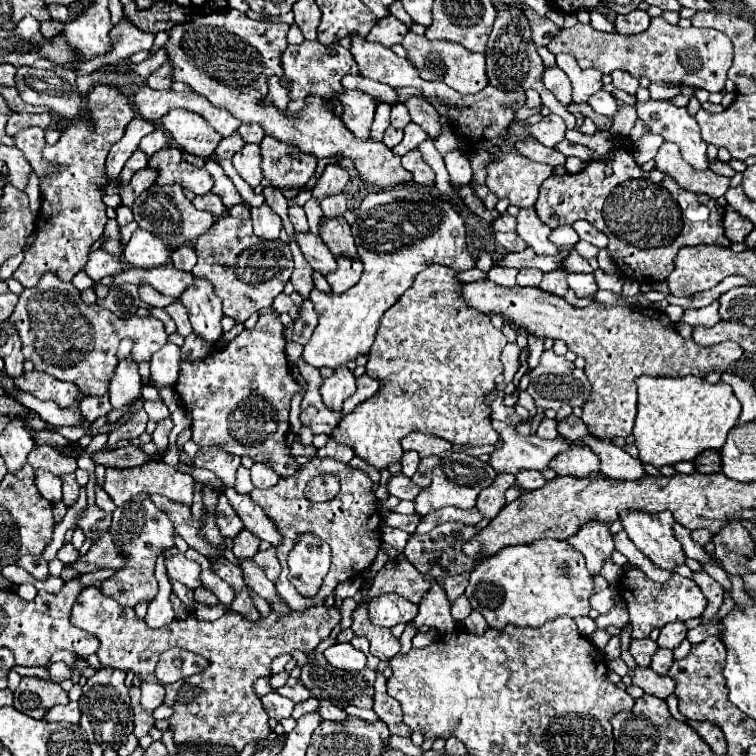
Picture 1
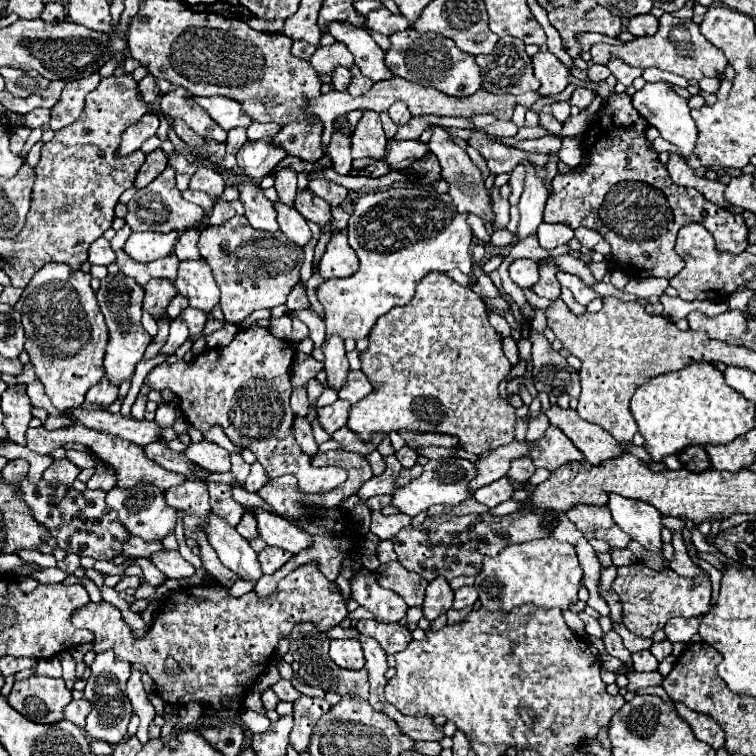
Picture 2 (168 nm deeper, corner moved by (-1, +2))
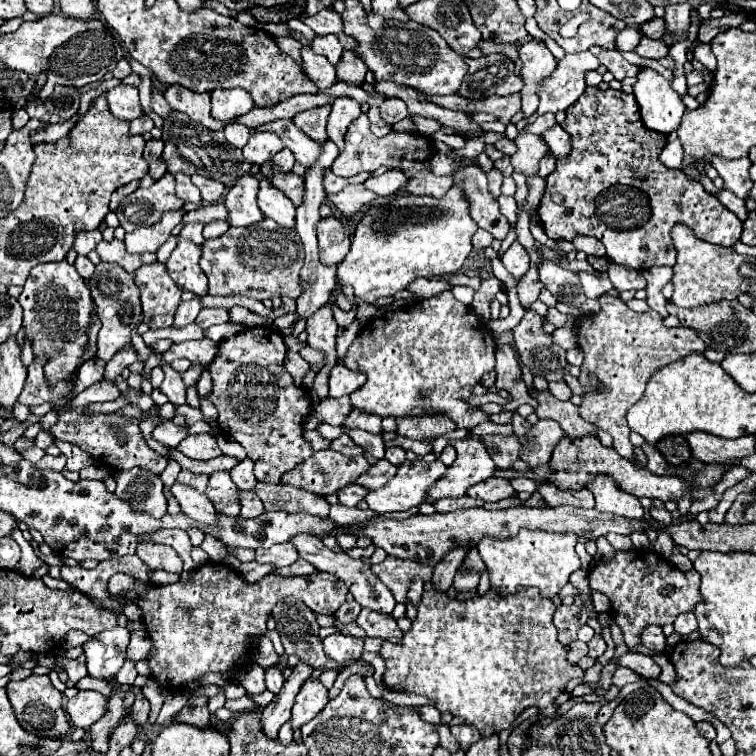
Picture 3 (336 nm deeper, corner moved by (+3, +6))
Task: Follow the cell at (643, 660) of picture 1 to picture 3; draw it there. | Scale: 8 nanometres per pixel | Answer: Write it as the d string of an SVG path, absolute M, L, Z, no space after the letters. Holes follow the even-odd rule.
M628 652L628 654L620 656L618 666L626 666L626 668L634 670L642 678L658 678L658 674L660 674L660 666L652 658L644 656L644 654L636 654L636 652Z

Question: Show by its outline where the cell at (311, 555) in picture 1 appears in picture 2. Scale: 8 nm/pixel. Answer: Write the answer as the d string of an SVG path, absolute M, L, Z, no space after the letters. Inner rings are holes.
M308 562L280 580L280 592L272 600L260 600L254 592L228 598L228 588L214 584L178 590L164 600L162 614L142 638L134 636L130 626L122 620L120 610L108 602L88 602L72 614L72 624L94 634L94 652L112 650L120 660L140 662L164 702L198 702L204 708L216 710L214 722L222 722L222 716L234 718L242 712L246 690L250 690L268 668L268 660L282 636L288 638L292 628L300 622L314 622L320 632L328 632L338 626L346 614L346 600L340 596L338 586L320 572L318 562ZM166 656L178 660L184 670L180 676L164 674ZM222 700L230 700L230 708L226 708Z

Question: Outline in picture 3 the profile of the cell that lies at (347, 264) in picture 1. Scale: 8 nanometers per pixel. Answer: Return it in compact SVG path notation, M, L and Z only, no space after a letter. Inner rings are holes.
M334 216L322 218L320 224L316 224L316 236L318 236L318 248L320 248L320 262L326 266L336 266L350 248L350 232L348 228Z

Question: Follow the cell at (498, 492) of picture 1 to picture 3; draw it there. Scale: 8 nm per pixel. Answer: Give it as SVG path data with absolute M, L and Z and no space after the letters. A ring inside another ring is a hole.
M492 476L492 478L468 488L466 494L472 498L480 498L484 502L500 502L502 498L510 498L514 494L514 488L510 486L510 482L506 478Z

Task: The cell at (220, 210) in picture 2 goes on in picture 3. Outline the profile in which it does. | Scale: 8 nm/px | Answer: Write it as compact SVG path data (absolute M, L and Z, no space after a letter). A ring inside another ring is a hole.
M216 220L216 222L210 222L204 226L204 238L206 240L212 240L212 238L218 238L222 236L226 230L228 230L228 222L226 220Z

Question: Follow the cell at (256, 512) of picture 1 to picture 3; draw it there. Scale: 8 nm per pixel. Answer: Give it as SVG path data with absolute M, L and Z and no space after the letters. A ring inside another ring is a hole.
M296 536L296 540L292 540L292 544L296 544L296 550L300 552L300 556L310 562L316 570L320 572L328 572L328 574L334 574L336 578L340 578L348 590L352 592L354 600L364 606L364 608L370 608L370 610L376 610L376 612L384 612L384 614L390 614L396 606L396 600L392 596L392 592L372 574L370 570L370 564L362 562L362 560L354 560L350 558L346 552L332 552L330 548L326 548L322 544L320 538L316 536Z

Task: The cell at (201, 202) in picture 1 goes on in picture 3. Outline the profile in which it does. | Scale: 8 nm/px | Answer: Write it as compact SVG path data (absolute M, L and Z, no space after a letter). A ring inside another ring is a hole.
M176 172L176 196L184 202L200 202L200 190L190 182L190 176Z

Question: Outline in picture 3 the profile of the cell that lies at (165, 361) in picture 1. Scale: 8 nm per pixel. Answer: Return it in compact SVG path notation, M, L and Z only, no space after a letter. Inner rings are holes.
M194 298L194 300L188 300L188 302L182 302L178 312L176 312L176 318L174 318L174 326L176 328L182 328L186 324L192 324L198 316L198 312L202 310L202 304L200 304L200 298Z

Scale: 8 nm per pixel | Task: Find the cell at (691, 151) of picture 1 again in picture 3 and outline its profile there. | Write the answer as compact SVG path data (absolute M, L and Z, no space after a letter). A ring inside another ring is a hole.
M640 68L638 82L634 84L634 96L638 100L646 128L662 134L670 134L680 128L686 106L672 90L670 80L662 78L650 68Z

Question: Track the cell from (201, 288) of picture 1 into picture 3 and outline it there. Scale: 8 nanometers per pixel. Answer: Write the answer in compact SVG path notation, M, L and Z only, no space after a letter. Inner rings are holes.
M178 236L178 244L172 250L166 268L170 278L188 292L194 292L198 296L206 296L208 294L208 280L198 264L202 256L202 248L198 244L192 244L192 240L186 240L182 236Z

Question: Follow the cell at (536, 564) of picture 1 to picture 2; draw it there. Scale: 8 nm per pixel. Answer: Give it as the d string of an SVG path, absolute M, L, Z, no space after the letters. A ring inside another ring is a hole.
M552 536L530 540L522 544L512 544L504 548L498 556L484 562L482 572L476 576L474 588L478 590L480 604L490 612L510 612L524 604L536 604L538 608L560 608L568 610L578 602L578 590L582 582L582 570L578 564L578 554L572 544L558 542Z

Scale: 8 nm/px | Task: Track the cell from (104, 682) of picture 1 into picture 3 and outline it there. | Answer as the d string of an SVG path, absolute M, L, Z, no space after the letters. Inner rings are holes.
M122 626L104 630L92 636L92 640L84 642L82 648L86 654L90 676L100 680L114 678L126 660L128 642L130 642L130 632L128 628Z

